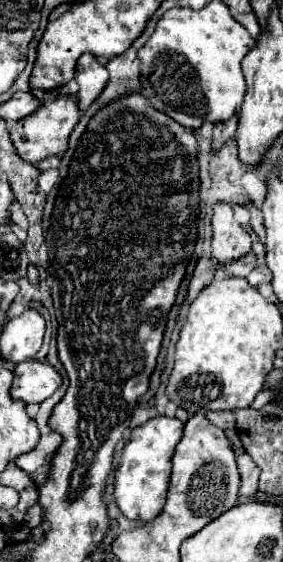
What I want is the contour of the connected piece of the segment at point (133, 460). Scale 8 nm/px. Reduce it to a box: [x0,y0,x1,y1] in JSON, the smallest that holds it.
[113,416,183,522]

